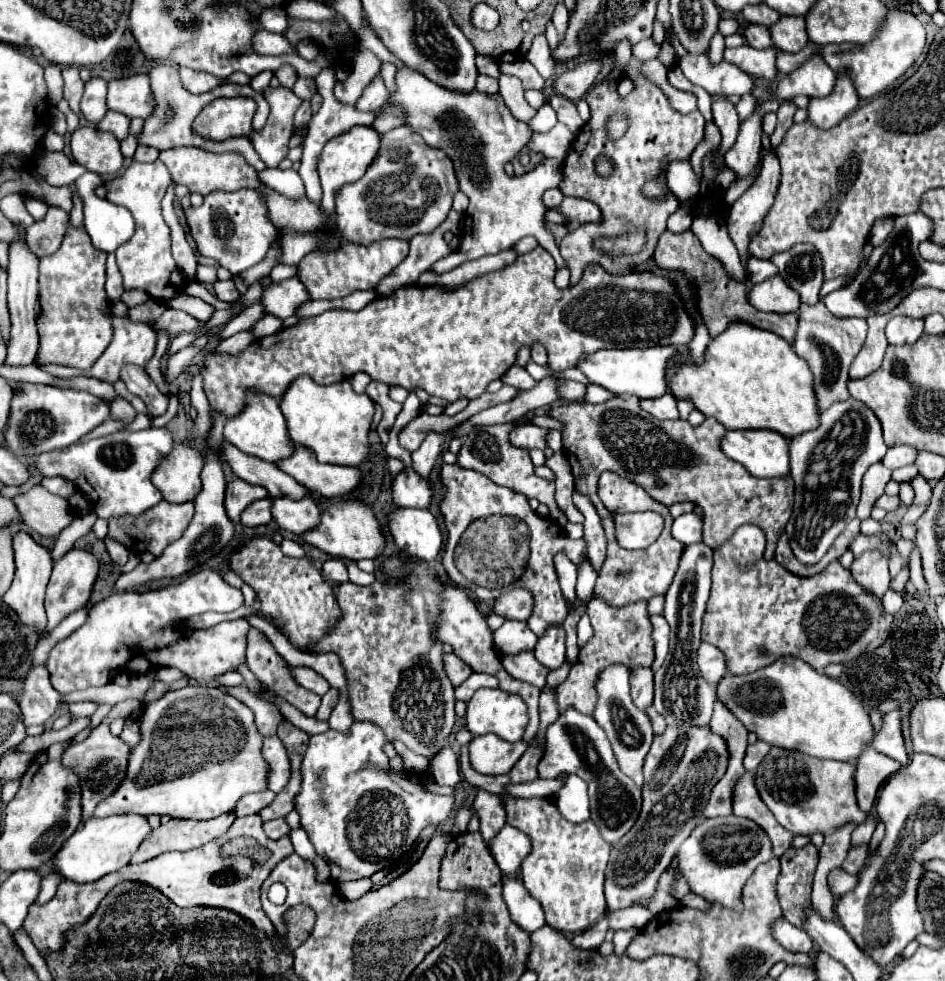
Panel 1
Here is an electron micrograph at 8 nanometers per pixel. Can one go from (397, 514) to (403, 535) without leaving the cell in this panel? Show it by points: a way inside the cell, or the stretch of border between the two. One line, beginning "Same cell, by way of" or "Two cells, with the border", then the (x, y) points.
Same cell, by way of (402, 525)

